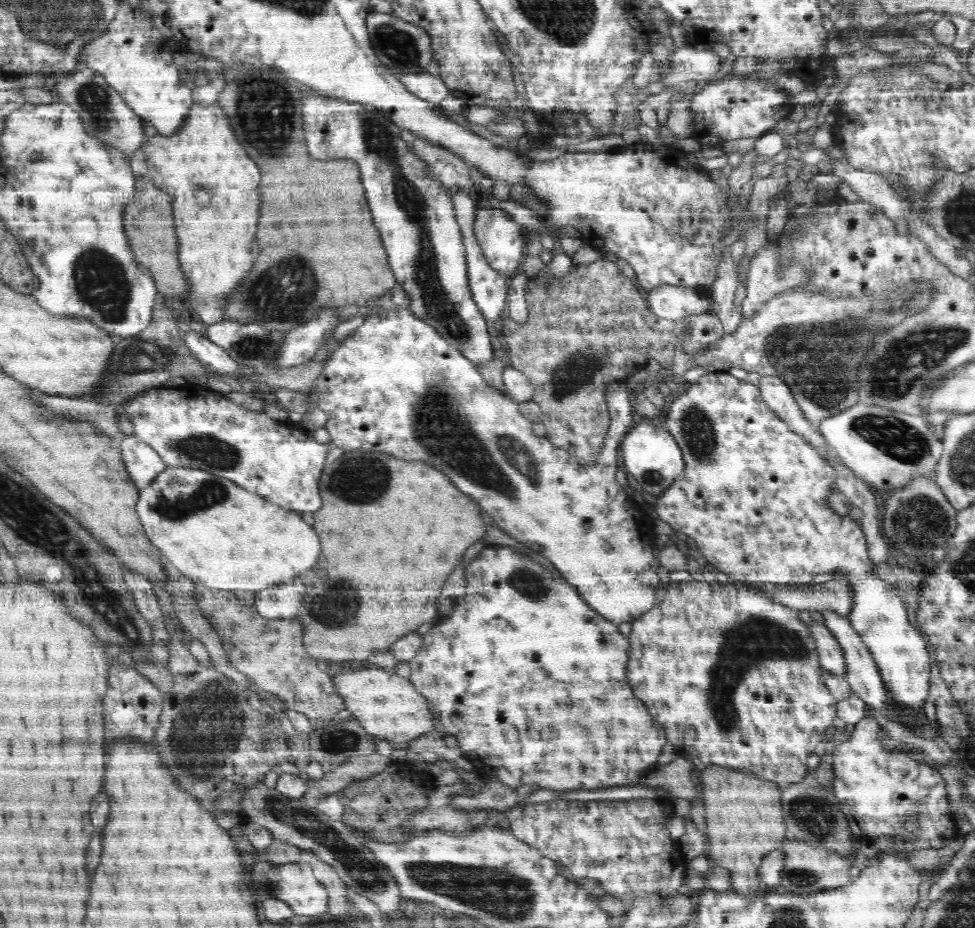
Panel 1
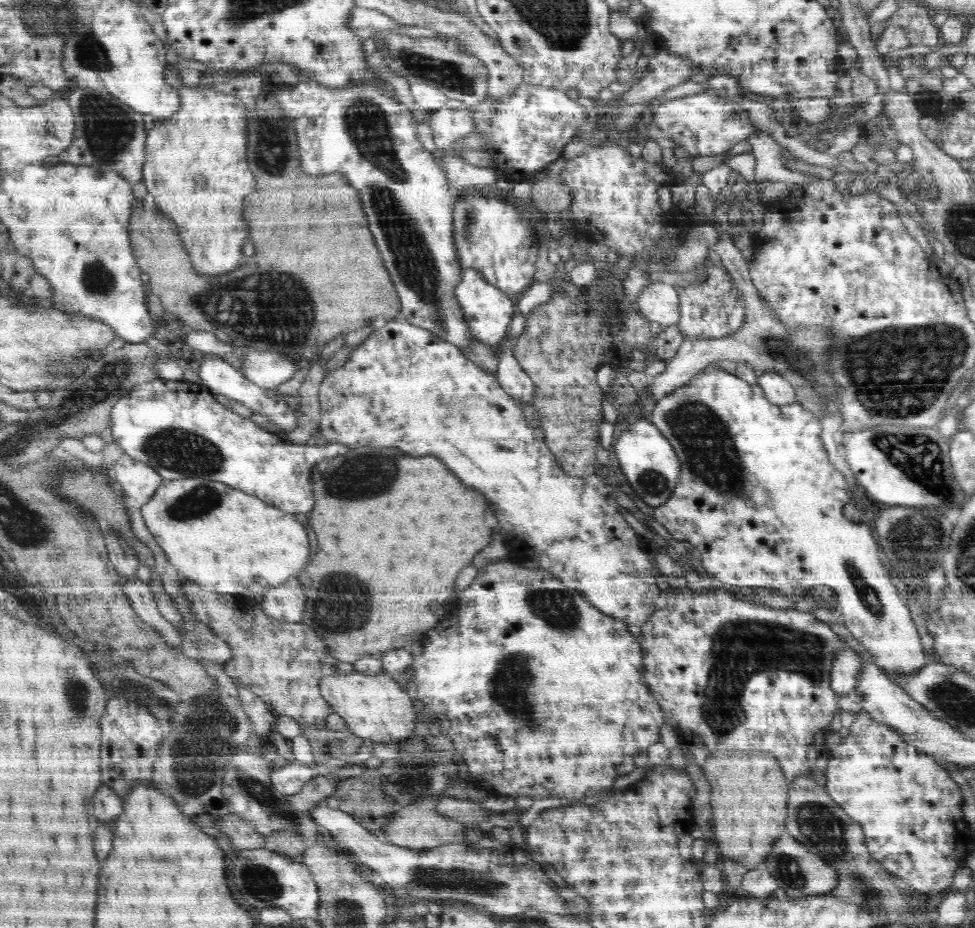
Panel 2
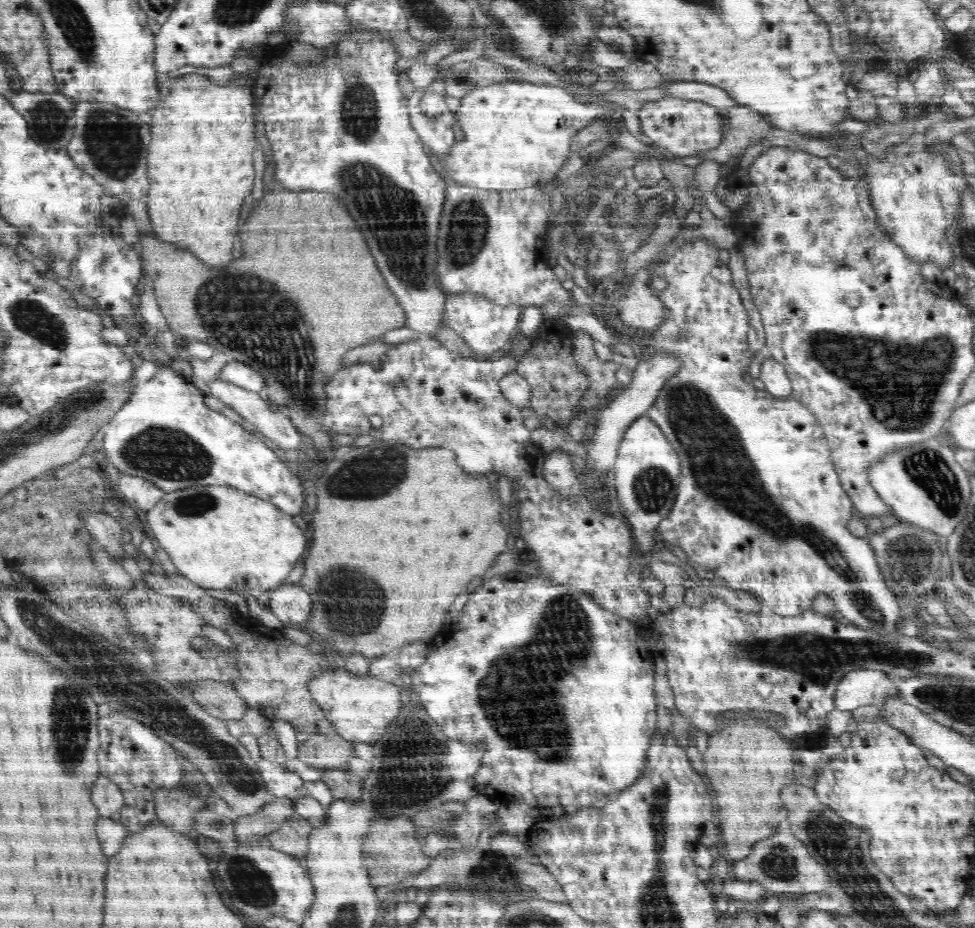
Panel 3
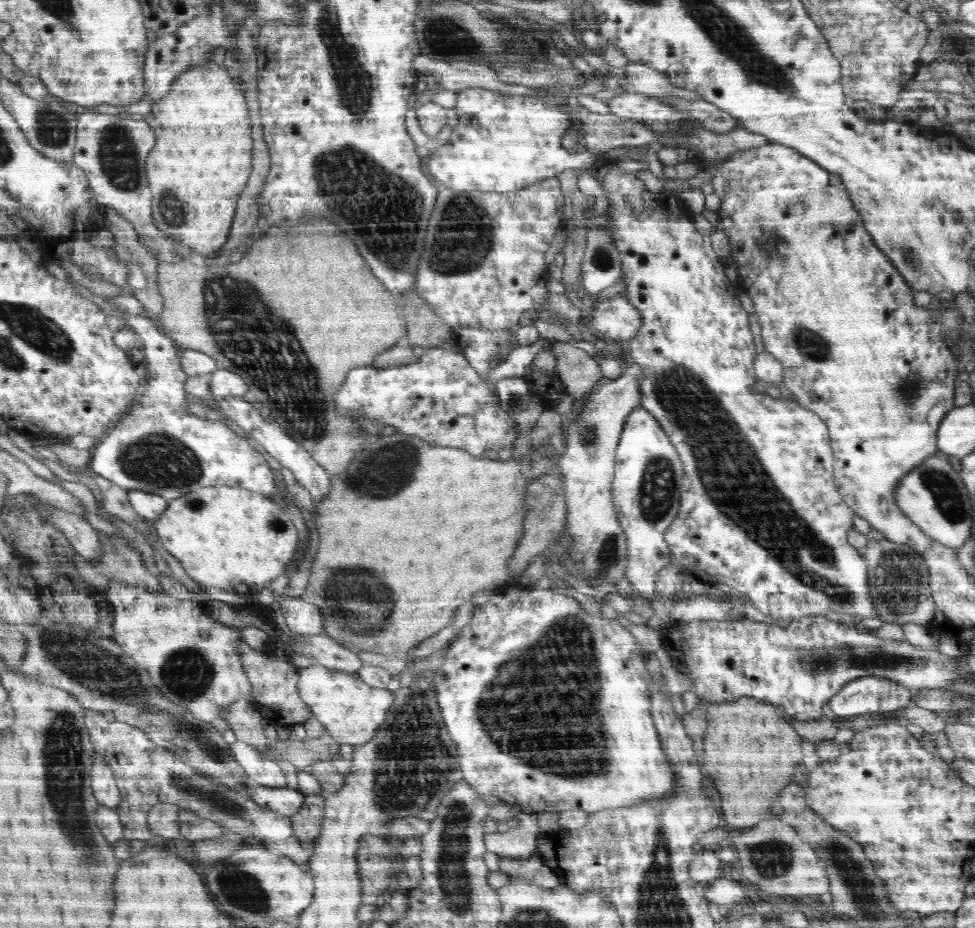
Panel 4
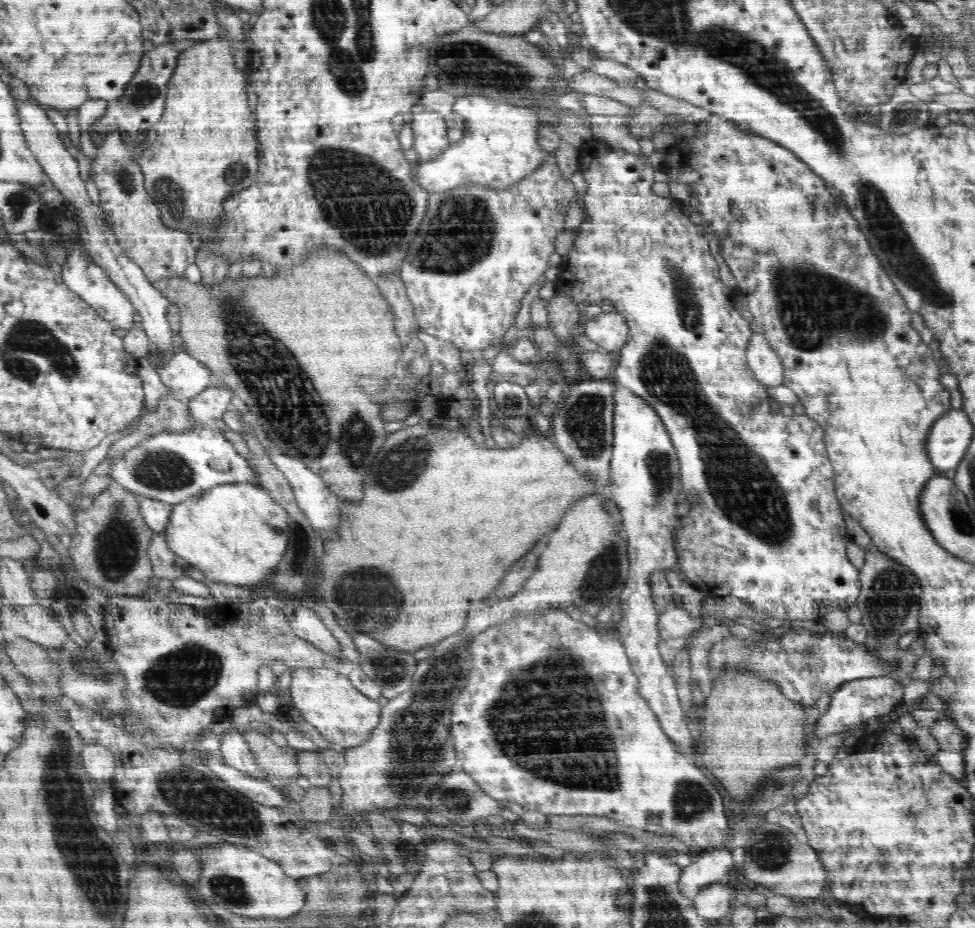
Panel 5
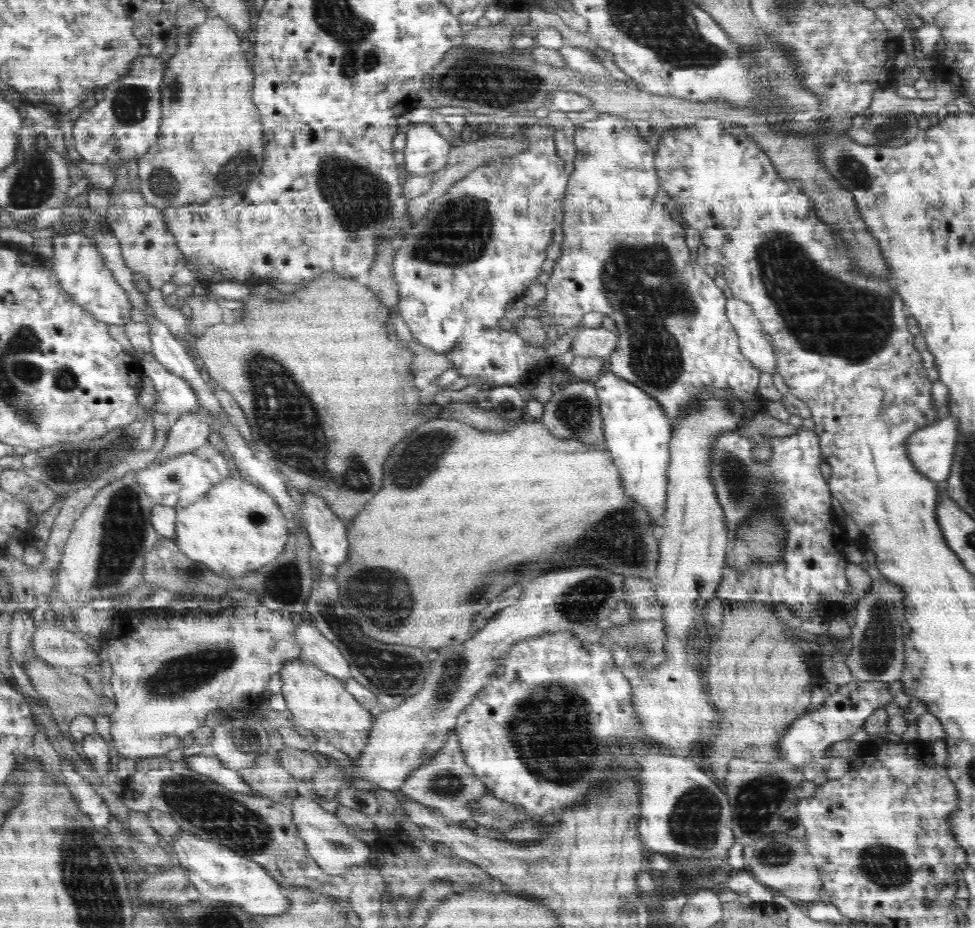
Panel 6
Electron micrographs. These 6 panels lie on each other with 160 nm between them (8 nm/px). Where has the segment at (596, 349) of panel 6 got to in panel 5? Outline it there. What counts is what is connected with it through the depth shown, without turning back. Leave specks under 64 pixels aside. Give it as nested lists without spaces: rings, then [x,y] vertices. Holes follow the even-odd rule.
[[[616,311],[600,313],[583,325],[583,332],[599,350],[611,353],[628,343],[629,328],[624,317]]]

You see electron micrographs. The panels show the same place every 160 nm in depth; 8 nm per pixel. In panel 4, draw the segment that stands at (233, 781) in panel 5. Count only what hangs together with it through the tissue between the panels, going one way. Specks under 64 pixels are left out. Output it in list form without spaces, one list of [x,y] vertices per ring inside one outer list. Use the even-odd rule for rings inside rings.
[[[260,785],[245,786],[248,798],[268,810],[276,810],[284,816],[291,817],[303,805],[304,794],[299,790],[284,788],[262,788]]]

